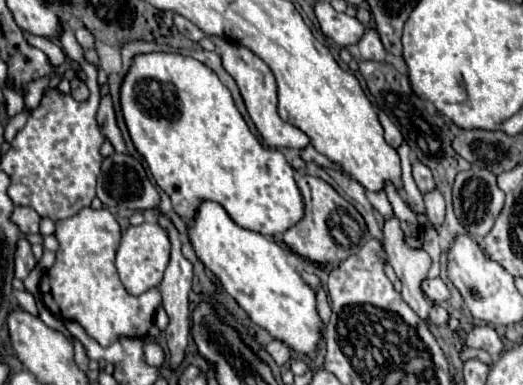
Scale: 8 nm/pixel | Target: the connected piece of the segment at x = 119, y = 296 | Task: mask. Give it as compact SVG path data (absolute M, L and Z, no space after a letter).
M83 208L75 216L59 220L55 226L55 236L59 240L55 264L45 272L47 280L39 280L41 300L49 312L59 320L81 324L87 336L97 340L103 348L119 338L145 338L161 306L161 294L157 288L151 288L141 296L131 296L123 288L115 268L121 228L113 214L105 208Z

